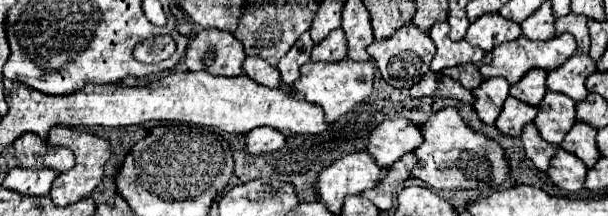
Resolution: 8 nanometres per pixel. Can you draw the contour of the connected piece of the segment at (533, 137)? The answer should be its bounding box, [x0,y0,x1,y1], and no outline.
[521,124,559,172]

